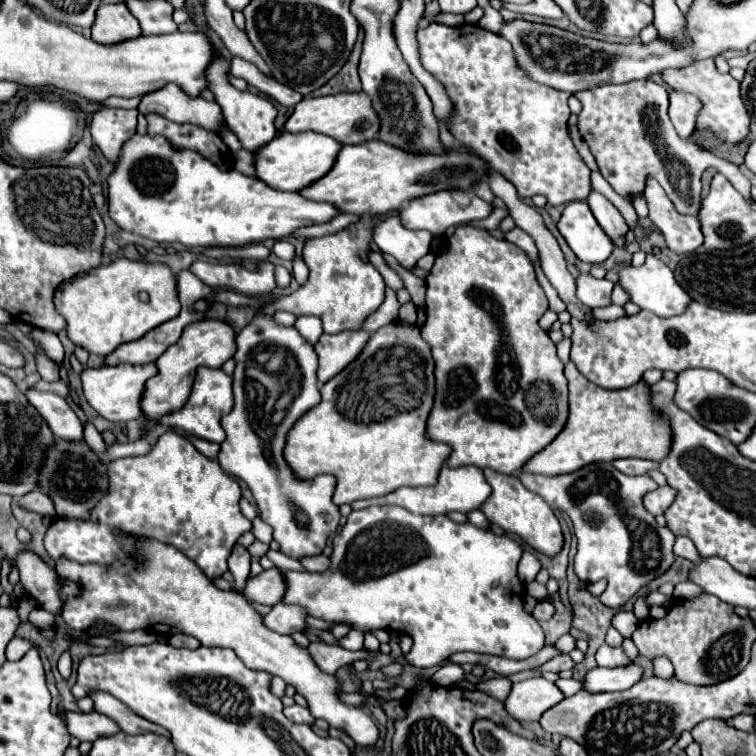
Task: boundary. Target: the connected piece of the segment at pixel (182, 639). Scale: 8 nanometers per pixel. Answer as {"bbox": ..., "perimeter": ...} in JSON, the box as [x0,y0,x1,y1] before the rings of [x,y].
{"bbox":[168,635,200,649],"perimeter":[[[174,635],[168,639],[168,643],[172,647],[186,647],[186,649],[198,649],[200,643],[194,639],[194,637],[188,637],[188,635]]]}

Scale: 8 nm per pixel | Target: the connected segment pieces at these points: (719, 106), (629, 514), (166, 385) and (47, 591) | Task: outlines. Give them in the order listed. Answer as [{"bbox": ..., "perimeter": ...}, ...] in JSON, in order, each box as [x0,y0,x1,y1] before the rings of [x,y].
[{"bbox":[662,59,750,143],"perimeter":[[[702,59],[698,63],[692,63],[690,67],[662,71],[662,79],[670,89],[698,95],[698,99],[702,101],[702,111],[696,119],[696,131],[710,131],[724,143],[740,143],[748,137],[750,117],[740,99],[740,83],[732,75],[720,73],[714,65],[714,59]]]},{"bbox":[518,463,674,609],"perimeter":[[[592,463],[574,473],[544,477],[518,473],[526,489],[538,493],[550,507],[566,511],[572,519],[574,533],[578,537],[578,553],[574,557],[576,575],[584,583],[596,583],[606,579],[606,591],[600,601],[606,607],[620,609],[642,591],[650,581],[664,575],[674,563],[674,533],[668,527],[660,527],[642,507],[642,497],[658,485],[648,477],[630,477],[612,467],[612,463]]]},{"bbox":[140,319,236,431],"perimeter":[[[204,319],[200,323],[192,323],[186,327],[178,343],[170,345],[156,361],[158,373],[146,381],[146,389],[140,399],[140,409],[142,415],[146,417],[146,431],[150,431],[154,425],[158,425],[160,417],[174,413],[182,409],[192,393],[192,383],[196,377],[196,367],[206,365],[206,367],[222,367],[224,361],[228,361],[236,351],[234,345],[234,331],[228,327],[224,321],[214,321],[214,319]]]},{"bbox":[14,549,78,617],"perimeter":[[[22,549],[16,555],[14,565],[20,571],[20,583],[26,589],[26,597],[34,599],[40,609],[54,617],[60,617],[62,613],[62,595],[78,595],[74,583],[62,583],[56,569],[30,549]]]}]

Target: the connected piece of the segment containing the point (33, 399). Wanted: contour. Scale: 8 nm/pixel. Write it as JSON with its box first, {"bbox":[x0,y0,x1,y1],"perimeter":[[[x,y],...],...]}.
{"bbox":[26,389,82,441],"perimeter":[[[28,389],[26,399],[46,419],[54,435],[66,441],[82,439],[82,423],[64,397],[38,389]]]}

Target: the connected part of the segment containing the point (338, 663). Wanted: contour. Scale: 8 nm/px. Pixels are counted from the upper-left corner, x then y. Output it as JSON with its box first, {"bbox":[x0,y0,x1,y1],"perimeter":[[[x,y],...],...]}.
{"bbox":[308,641,372,675],"perimeter":[[[316,641],[316,643],[310,643],[308,645],[308,651],[314,659],[314,663],[324,671],[324,673],[330,673],[334,675],[338,671],[338,667],[344,667],[346,663],[354,663],[354,661],[370,661],[372,659],[372,653],[362,649],[358,653],[352,653],[352,651],[346,651],[338,645],[328,645],[324,641]]]}

